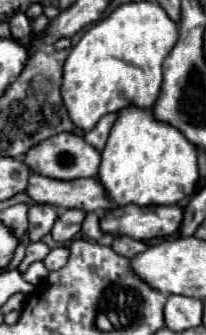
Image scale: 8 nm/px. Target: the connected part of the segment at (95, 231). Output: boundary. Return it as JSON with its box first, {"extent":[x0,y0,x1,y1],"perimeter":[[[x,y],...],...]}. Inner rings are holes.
{"extent":[82,214,104,240],"perimeter":[[[92,214],[92,216],[94,216],[92,224],[84,222],[84,224],[82,224],[82,232],[84,232],[88,238],[94,238],[94,240],[102,240],[104,232],[100,230],[100,224],[98,224],[98,216],[96,216],[96,214]]]}

